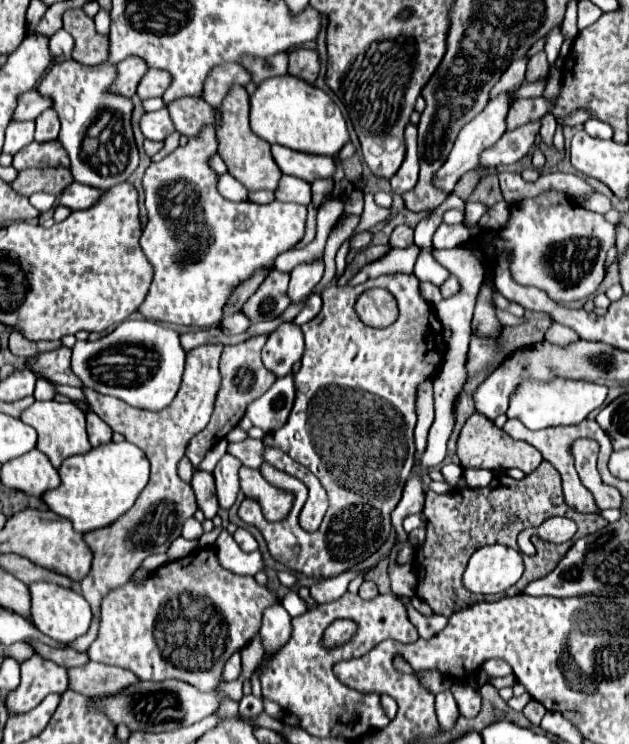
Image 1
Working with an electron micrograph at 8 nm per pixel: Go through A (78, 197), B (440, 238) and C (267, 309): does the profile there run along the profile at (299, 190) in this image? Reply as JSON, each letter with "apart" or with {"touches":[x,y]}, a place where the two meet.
{"A":"apart","B":"apart","C":"apart"}

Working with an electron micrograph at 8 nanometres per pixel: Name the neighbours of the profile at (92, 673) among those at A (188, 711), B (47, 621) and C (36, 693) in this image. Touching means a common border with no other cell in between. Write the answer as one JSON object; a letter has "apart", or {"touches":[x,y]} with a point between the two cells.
{"A":{"touches":[117,692]},"B":"apart","C":{"touches":[68,678]}}

